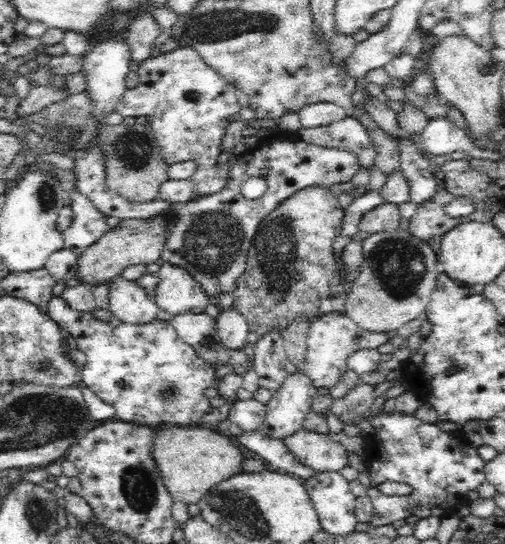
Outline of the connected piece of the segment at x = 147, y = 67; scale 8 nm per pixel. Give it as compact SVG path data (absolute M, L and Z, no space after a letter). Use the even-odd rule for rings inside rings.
M178 46L177 48L163 54L159 54L155 57L149 57L140 63L139 69L137 71L139 77L139 84L134 88L127 88L127 90L122 94L120 101L116 104L115 111L120 113L122 117L140 117L140 115L144 115L149 118L149 126L155 135L156 143L160 148L160 153L166 163L171 166L172 164L177 164L178 162L186 162L193 161L196 163L196 169L193 173L192 177L190 177L190 181L193 183L194 190L198 191L201 196L210 196L214 195L214 193L219 193L222 189L225 189L227 182L229 181L228 175L230 175L230 165L228 162L226 163L218 163L218 156L222 153L222 139L224 134L226 133L228 124L237 117L238 111L242 109L242 107L249 107L250 96L244 91L234 87L229 81L226 81L216 70L212 69L204 60L202 60L202 56L198 54L198 51L194 50L192 47L184 47ZM194 93L199 93L199 98L197 100L192 99L192 95Z

